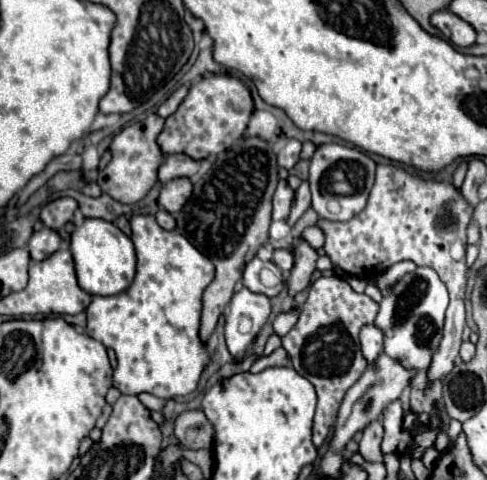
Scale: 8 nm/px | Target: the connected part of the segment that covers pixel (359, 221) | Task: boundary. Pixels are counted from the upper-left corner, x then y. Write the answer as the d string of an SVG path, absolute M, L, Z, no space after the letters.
M377 166L375 186L369 194L367 206L361 214L347 222L319 220L319 228L325 234L325 252L335 266L343 272L359 278L375 278L381 270L399 260L413 260L417 266L433 268L447 284L451 304L445 314L443 340L429 366L429 378L441 378L453 368L453 360L459 354L461 332L465 328L465 254L459 258L453 254L459 242L465 244L467 224L471 220L471 206L463 200L461 192L453 184L427 182L395 166Z

